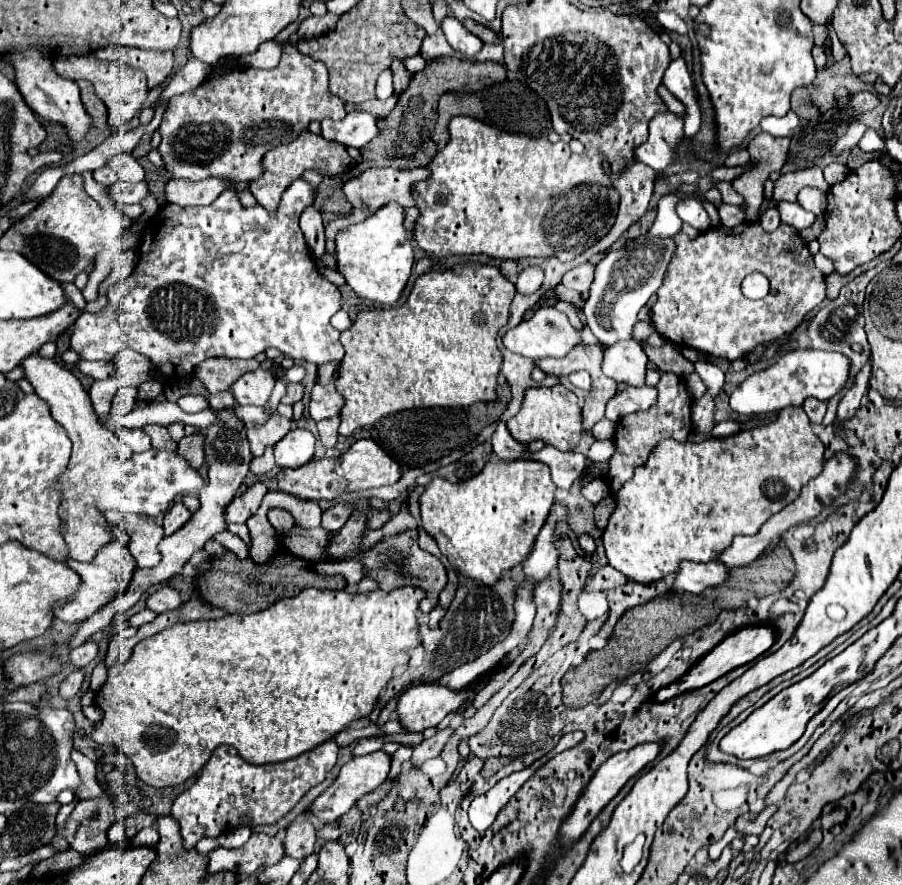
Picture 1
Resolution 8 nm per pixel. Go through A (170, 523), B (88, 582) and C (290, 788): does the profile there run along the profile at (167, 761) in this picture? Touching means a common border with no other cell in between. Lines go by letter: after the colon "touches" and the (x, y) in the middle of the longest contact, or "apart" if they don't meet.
A: apart
B: apart
C: touches (257, 764)

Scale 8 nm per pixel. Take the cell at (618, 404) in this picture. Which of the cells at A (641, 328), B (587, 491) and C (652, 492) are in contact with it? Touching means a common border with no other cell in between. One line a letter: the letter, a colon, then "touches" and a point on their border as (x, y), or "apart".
A: apart
B: apart
C: apart

